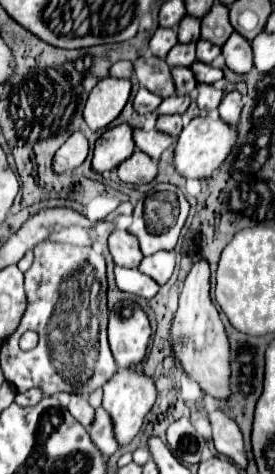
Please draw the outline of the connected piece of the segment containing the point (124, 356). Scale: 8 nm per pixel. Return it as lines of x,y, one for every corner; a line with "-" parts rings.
119,300
109,314
109,346
117,366
137,366
151,342
151,324
145,310
133,300

